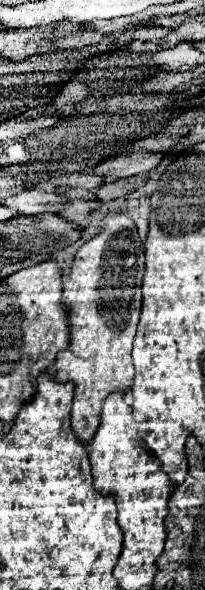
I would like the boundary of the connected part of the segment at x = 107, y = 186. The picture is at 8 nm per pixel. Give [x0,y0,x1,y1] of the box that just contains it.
[96,178,132,202]

